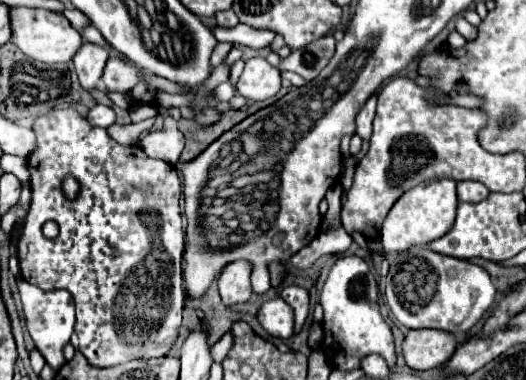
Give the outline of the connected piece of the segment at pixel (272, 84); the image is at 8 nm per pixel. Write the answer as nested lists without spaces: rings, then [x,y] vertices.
[[[264,57],[248,59],[236,89],[250,101],[270,99],[280,91],[280,71],[272,67]]]

